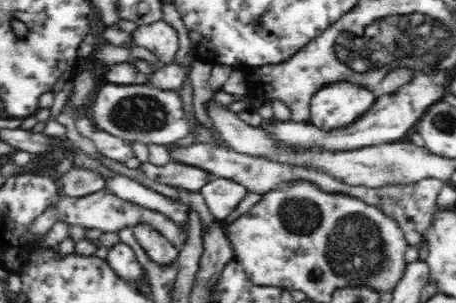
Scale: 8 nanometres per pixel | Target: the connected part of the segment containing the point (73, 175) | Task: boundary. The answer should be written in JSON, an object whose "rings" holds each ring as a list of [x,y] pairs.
{"rings":[[[73,166],[67,173],[61,174],[60,193],[69,196],[86,196],[105,186],[105,176],[97,170]]]}

